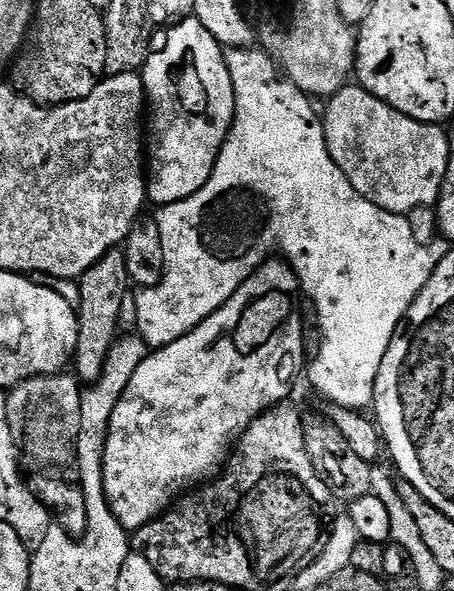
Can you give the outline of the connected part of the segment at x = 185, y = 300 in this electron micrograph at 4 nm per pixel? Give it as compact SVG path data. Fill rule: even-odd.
M246 46L242 48L232 48L226 53L225 59L227 61L227 70L231 75L231 86L235 92L235 121L231 123L231 134L228 136L227 141L223 144L219 150L219 156L215 159L215 165L211 171L211 177L209 182L205 182L205 186L201 186L201 190L197 190L197 194L193 194L189 198L185 198L181 202L176 204L168 204L158 209L159 218L157 218L157 225L159 227L159 238L161 240L161 246L163 247L163 277L161 282L155 288L140 288L134 294L135 296L135 328L134 331L147 343L148 349L154 350L156 348L164 348L166 344L172 344L177 342L177 338L181 338L185 334L189 334L192 330L201 322L205 322L205 318L209 318L224 304L235 291L245 283L252 276L259 267L267 260L272 254L279 253L282 259L286 260L290 264L292 270L295 272L295 277L299 279L299 286L302 295L307 295L309 299L315 303L315 312L319 315L319 332L323 335L323 341L319 344L319 357L311 364L311 384L328 400L328 405L337 408L354 408L356 410L367 410L372 407L375 398L375 379L377 378L377 370L381 370L381 358L385 358L385 350L389 350L389 342L394 338L395 332L404 323L407 311L411 308L411 303L417 298L417 294L421 294L421 290L427 284L427 279L431 276L431 269L433 267L433 256L431 260L431 248L419 244L415 238L413 238L413 232L409 230L409 222L407 221L406 215L397 212L386 212L381 210L373 202L369 202L361 194L357 194L357 190L353 190L353 186L349 182L349 178L345 178L345 174L341 174L341 170L337 166L337 162L333 162L333 158L329 154L327 149L327 143L325 142L325 130L323 129L323 122L320 113L315 113L312 97L307 96L305 93L300 91L295 84L291 83L290 80L284 78L277 71L277 64L274 62L272 57L268 55L266 51L260 50L255 46Z

